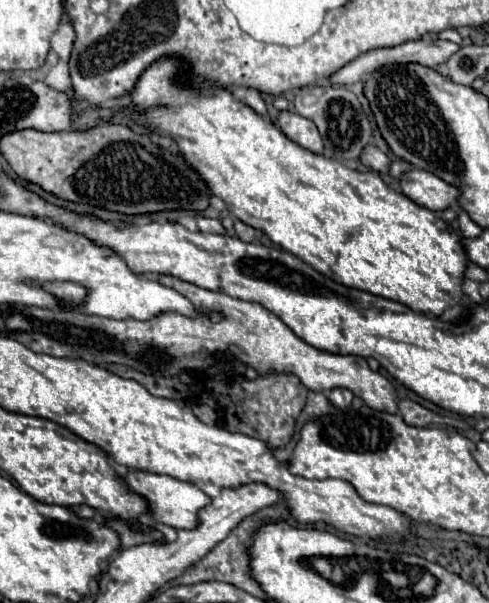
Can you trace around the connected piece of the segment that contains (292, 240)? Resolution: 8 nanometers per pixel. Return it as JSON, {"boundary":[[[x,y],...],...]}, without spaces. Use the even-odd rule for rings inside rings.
{"boundary":[[[162,58],[146,68],[130,94],[130,106],[134,106],[132,118],[138,124],[152,126],[162,136],[176,136],[186,162],[208,182],[212,194],[230,206],[232,216],[252,228],[260,228],[274,244],[302,258],[330,280],[402,302],[414,312],[442,316],[446,308],[462,300],[464,270],[468,266],[466,250],[462,250],[458,232],[436,216],[436,212],[394,192],[376,172],[356,172],[332,158],[300,148],[272,122],[266,122],[252,108],[234,100],[224,88],[218,88],[216,96],[202,98],[198,90],[176,84],[174,76],[180,70],[182,66],[174,58]]]}

